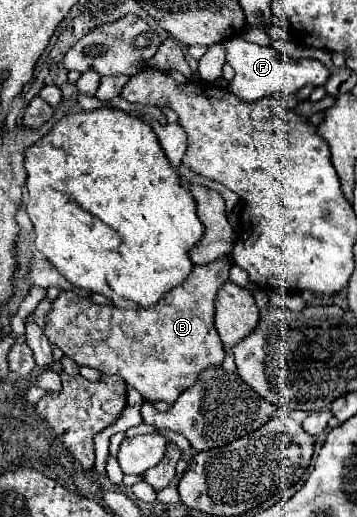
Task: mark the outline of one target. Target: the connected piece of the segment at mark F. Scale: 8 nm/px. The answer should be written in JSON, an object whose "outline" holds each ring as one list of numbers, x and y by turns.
{"outline":[[243,38,225,40,225,46,227,46,227,62,235,70,235,76,229,82,229,90,243,102,255,102,275,92,295,94,307,84,323,86,329,78,329,70,319,60,313,60,313,58,285,60,273,46,257,46]]}

